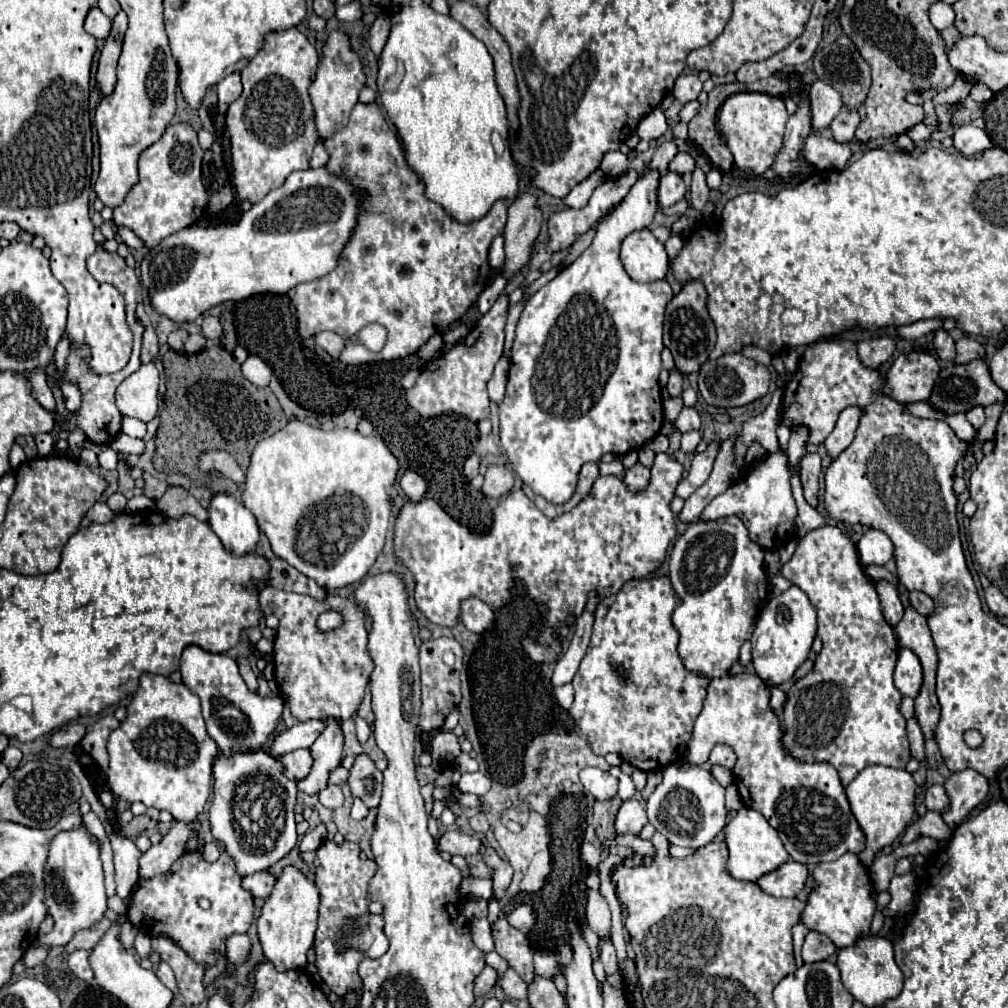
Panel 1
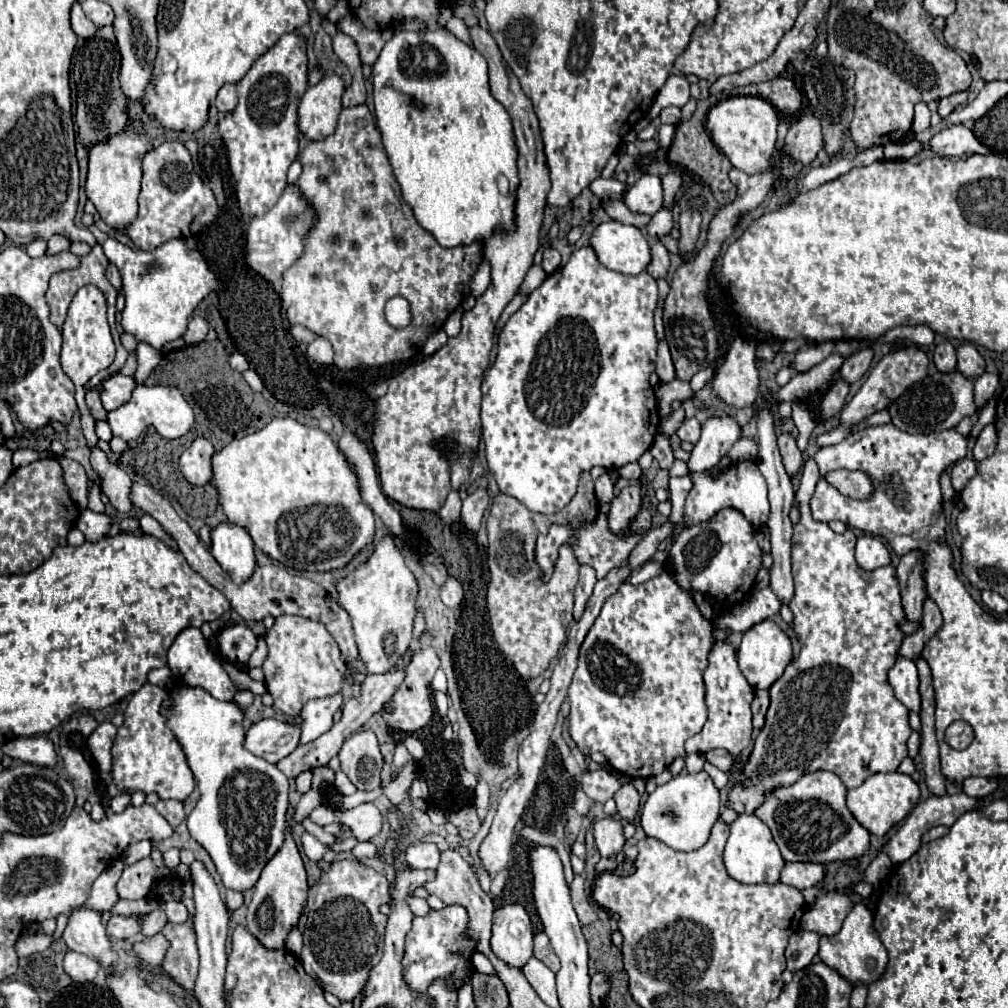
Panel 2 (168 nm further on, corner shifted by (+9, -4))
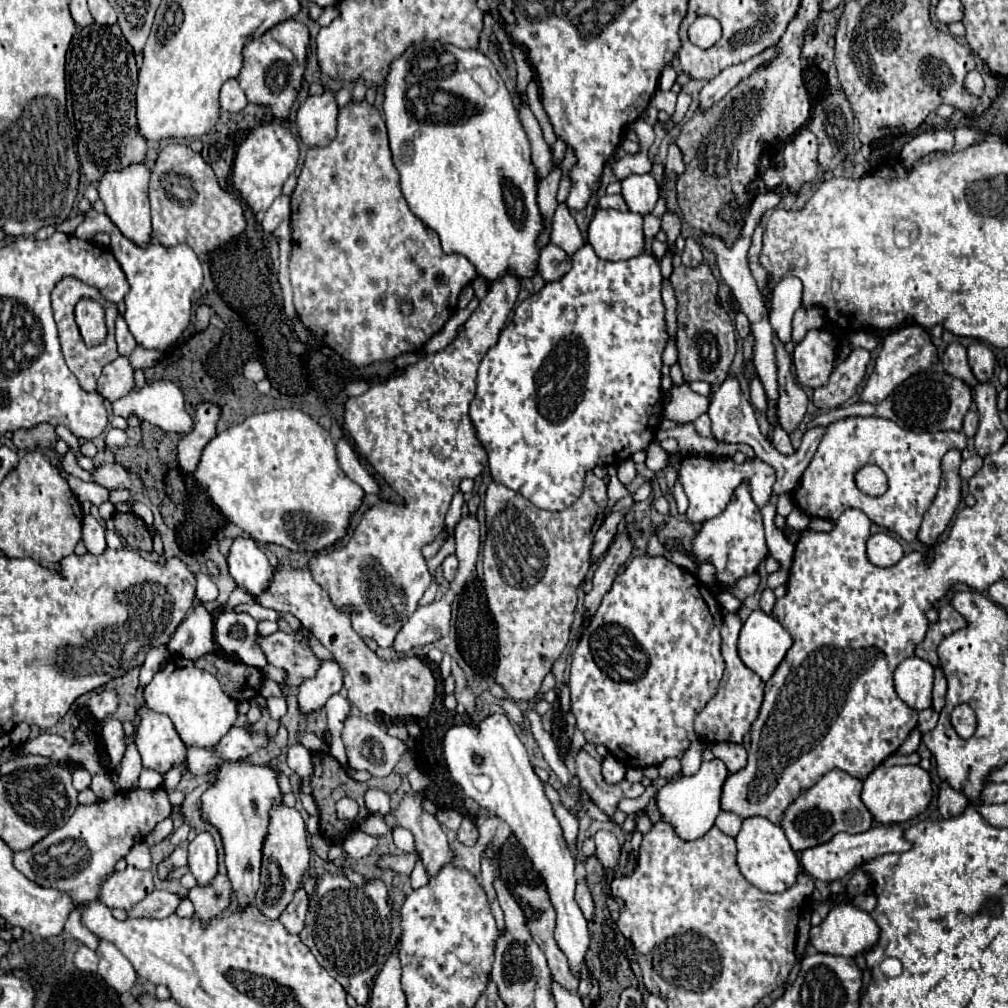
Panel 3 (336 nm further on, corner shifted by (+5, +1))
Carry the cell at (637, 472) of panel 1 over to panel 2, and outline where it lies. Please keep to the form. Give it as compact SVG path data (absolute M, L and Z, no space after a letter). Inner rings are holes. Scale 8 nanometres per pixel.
M624 486L620 490L620 494L610 502L610 512L608 512L608 522L610 522L610 530L614 534L624 534L628 530L630 520L638 514L642 504L642 496L640 496L640 488L638 486Z

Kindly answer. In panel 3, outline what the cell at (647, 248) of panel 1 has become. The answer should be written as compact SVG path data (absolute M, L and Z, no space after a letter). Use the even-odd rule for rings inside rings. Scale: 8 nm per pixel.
M596 209L588 227L588 243L606 261L638 257L644 251L642 221L640 213Z

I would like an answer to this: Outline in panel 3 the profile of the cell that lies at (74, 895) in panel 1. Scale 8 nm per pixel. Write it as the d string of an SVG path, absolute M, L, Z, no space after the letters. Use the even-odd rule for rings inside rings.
M100 941L96 953L100 959L98 973L102 975L102 979L118 993L130 991L136 981L136 971L130 965L130 961L118 951L118 947L108 941Z

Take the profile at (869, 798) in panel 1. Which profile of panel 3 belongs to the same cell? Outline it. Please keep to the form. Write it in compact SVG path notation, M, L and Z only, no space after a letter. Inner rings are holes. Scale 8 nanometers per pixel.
M896 765L876 767L866 779L862 789L862 801L870 809L876 821L884 825L904 823L920 815L932 801L932 779L920 765Z

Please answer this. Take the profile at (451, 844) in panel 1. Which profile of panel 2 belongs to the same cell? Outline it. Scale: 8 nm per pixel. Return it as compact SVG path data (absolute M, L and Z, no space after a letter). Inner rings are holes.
M420 842L420 844L412 844L406 848L404 862L412 868L434 870L438 866L438 854L440 854L440 848L434 842Z

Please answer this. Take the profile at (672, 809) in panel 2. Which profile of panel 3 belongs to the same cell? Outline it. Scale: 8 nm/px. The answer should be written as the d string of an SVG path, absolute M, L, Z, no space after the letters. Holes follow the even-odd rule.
M712 759L712 761L704 761L696 775L690 777L678 775L672 781L668 781L656 793L656 803L664 821L668 821L676 829L676 833L686 841L694 841L704 833L708 833L720 813L720 793L726 777L728 777L726 765L720 759Z

